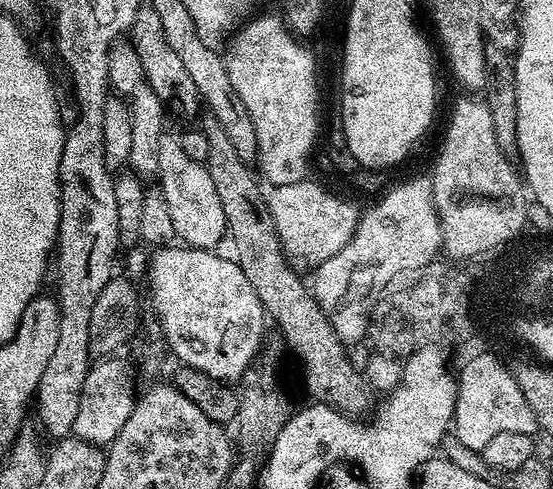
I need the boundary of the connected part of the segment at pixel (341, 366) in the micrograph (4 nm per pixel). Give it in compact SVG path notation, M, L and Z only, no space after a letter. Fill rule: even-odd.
M205 110L199 116L198 129L206 137L206 141L210 141L210 157L207 161L207 168L214 188L218 191L218 198L225 214L225 225L227 227L227 238L231 241L234 252L234 258L242 269L242 273L246 273L246 281L250 281L250 285L254 285L254 293L258 293L258 301L264 306L267 318L274 319L280 331L284 334L284 339L288 342L292 349L292 355L300 362L300 375L304 378L304 385L307 391L312 394L311 397L315 402L329 402L331 406L345 414L359 415L358 413L367 409L370 403L369 395L362 389L364 385L363 376L352 368L352 363L348 360L346 352L346 344L340 340L336 331L330 325L330 321L326 317L326 313L322 313L322 309L316 304L312 298L311 290L291 271L289 260L284 253L284 247L280 244L280 234L274 225L274 217L268 208L268 200L265 192L260 192L262 183L254 174L253 168L238 153L238 149L234 149L234 145L230 142L230 137L226 137L226 129L222 129L222 121L218 121L218 117L214 117L214 113ZM330 387L338 387L338 395L330 398Z

